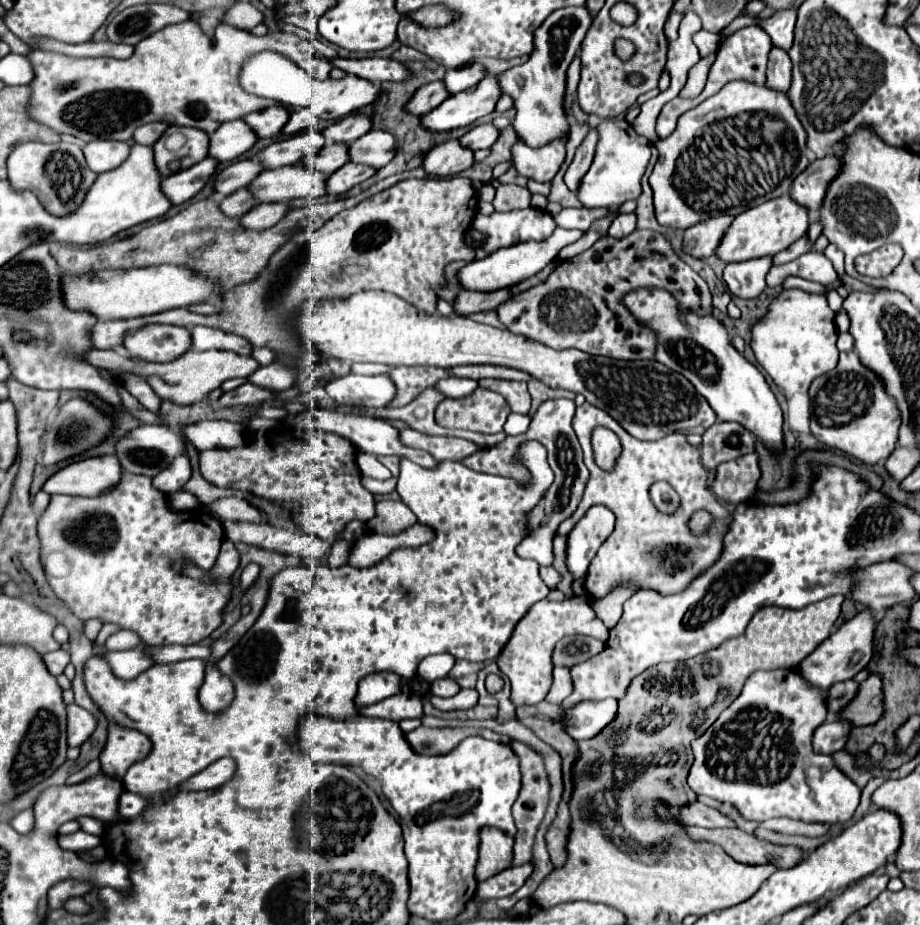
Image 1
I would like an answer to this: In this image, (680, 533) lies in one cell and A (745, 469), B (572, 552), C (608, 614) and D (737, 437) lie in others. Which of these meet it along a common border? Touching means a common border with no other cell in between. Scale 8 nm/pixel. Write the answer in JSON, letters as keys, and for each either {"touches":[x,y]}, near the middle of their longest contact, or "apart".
{"A":{"touches":[716,496]},"B":{"touches":[605,538]},"C":{"touches":[613,590]},"D":{"touches":[699,459]}}

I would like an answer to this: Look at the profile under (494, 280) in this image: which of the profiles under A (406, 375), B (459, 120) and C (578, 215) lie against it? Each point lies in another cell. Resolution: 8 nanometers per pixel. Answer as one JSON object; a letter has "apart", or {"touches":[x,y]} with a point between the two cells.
{"A":"apart","B":"apart","C":{"touches":[570,228]}}

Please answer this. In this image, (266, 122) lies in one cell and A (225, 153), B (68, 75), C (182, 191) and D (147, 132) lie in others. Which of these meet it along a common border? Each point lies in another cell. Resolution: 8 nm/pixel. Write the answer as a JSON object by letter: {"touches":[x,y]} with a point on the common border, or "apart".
{"A":{"touches":[249,128]},"B":{"touches":[267,108]},"C":"apart","D":"apart"}

